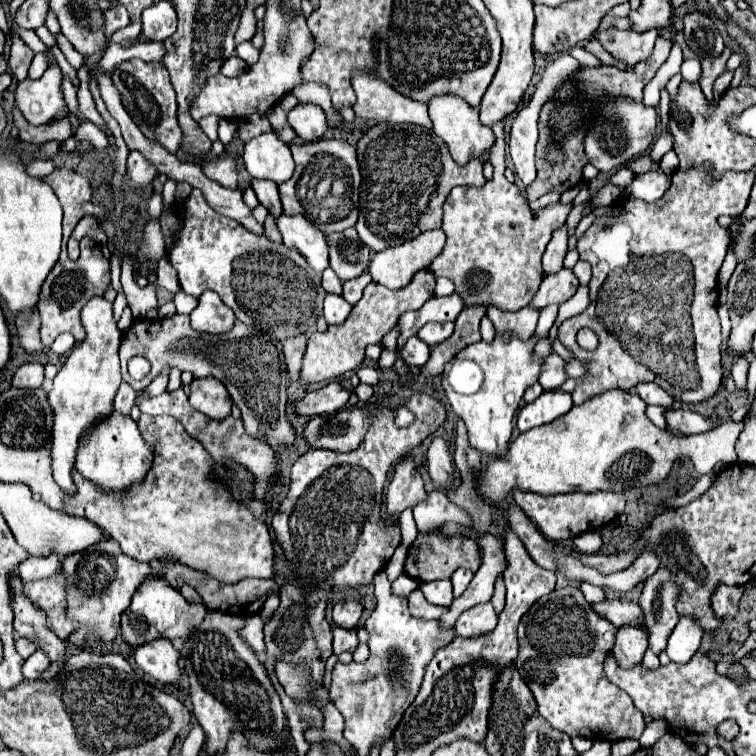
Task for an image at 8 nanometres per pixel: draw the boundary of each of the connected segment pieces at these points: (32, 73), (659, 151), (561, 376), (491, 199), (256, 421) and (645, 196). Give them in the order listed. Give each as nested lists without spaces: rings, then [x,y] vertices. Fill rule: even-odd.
[[[38,52],[34,58],[36,60],[32,60],[32,64],[30,64],[30,70],[28,70],[28,78],[30,80],[36,80],[36,78],[40,78],[42,74],[44,74],[44,70],[48,68],[46,66],[46,54],[44,52]],[[40,54],[40,56],[38,56]]]
[[[670,130],[660,132],[658,140],[654,142],[654,146],[652,146],[652,150],[650,150],[650,156],[652,156],[654,160],[660,160],[668,150],[672,150],[672,146],[674,146],[674,140],[672,140],[672,138],[674,138],[674,136],[672,136]]]
[[[552,352],[546,360],[546,368],[540,372],[538,382],[542,384],[542,388],[556,388],[562,382],[566,382],[566,372],[564,372],[564,360]]]
[[[504,122],[492,126],[496,134],[496,146],[492,150],[492,166],[494,166],[494,178],[486,182],[482,188],[454,188],[444,204],[444,224],[442,230],[446,234],[446,246],[442,252],[434,258],[430,264],[430,272],[434,276],[446,276],[454,282],[456,294],[462,296],[464,306],[474,306],[474,304],[486,304],[486,306],[496,306],[500,310],[508,312],[518,312],[520,308],[528,306],[532,296],[538,290],[538,284],[544,278],[542,272],[541,257],[545,251],[546,245],[552,238],[554,230],[558,230],[570,210],[572,204],[552,204],[548,208],[542,208],[538,212],[530,210],[528,202],[522,198],[518,192],[516,184],[510,184],[504,178]]]
[[[176,314],[168,320],[148,322],[136,320],[122,336],[120,346],[120,360],[122,360],[122,378],[136,390],[144,390],[164,366],[180,368],[192,372],[196,378],[216,378],[220,380],[232,396],[232,402],[240,408],[246,434],[260,438],[270,448],[284,448],[296,442],[296,430],[286,416],[286,388],[288,388],[288,374],[284,368],[284,354],[280,350],[280,342],[272,340],[268,334],[244,326],[236,322],[230,332],[224,336],[208,336],[192,330],[188,316]],[[132,356],[142,356],[150,362],[150,374],[144,380],[130,378],[126,364]]]
[[[650,170],[634,178],[628,190],[624,190],[624,196],[634,196],[644,202],[656,202],[664,196],[664,192],[670,186],[670,174],[662,170]]]

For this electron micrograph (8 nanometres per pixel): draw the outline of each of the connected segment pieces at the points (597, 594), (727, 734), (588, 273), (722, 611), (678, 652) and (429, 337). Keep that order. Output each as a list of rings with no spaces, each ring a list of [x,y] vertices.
[[[584,582],[584,584],[580,586],[580,590],[584,592],[584,596],[586,596],[586,600],[588,600],[590,604],[596,604],[596,602],[606,600],[604,590],[602,590],[602,588],[598,588],[598,586],[592,586],[592,584],[588,584],[588,582]]]
[[[724,720],[720,726],[718,726],[718,734],[722,734],[724,738],[732,740],[736,734],[738,734],[738,724],[734,720]]]
[[[579,260],[574,266],[573,272],[578,278],[580,285],[588,285],[592,276],[592,268],[588,262]]]
[[[718,586],[712,596],[712,608],[718,618],[734,618],[738,614],[738,604],[744,588],[742,586]]]
[[[682,616],[678,626],[674,628],[670,640],[668,640],[668,646],[666,646],[668,658],[676,664],[686,664],[694,656],[694,652],[698,650],[702,634],[704,632],[698,626],[696,618]]]
[[[446,322],[446,324],[426,324],[420,332],[418,338],[424,340],[430,346],[436,346],[440,342],[444,342],[446,338],[450,338],[454,332],[454,322]]]

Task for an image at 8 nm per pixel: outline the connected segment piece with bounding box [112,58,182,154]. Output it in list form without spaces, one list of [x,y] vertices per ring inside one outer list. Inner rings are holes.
[[[134,58],[134,60],[122,62],[116,68],[116,72],[112,74],[112,80],[122,96],[122,104],[126,108],[126,112],[138,124],[142,134],[148,140],[160,142],[170,154],[176,154],[180,140],[182,140],[182,130],[180,130],[178,120],[176,120],[176,94],[172,90],[166,68],[160,62],[146,64],[138,58]]]

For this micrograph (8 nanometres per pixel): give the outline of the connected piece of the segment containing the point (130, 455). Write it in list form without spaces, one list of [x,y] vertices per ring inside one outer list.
[[[114,412],[106,422],[100,422],[98,428],[92,428],[88,436],[84,436],[80,448],[78,448],[78,456],[76,456],[76,470],[90,482],[98,484],[98,488],[102,492],[128,492],[132,484],[142,482],[146,472],[152,468],[152,446],[144,442],[136,422],[132,418],[126,418],[118,412]]]

